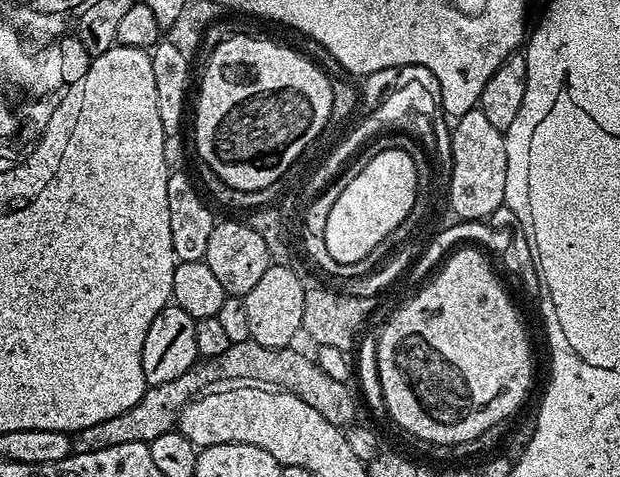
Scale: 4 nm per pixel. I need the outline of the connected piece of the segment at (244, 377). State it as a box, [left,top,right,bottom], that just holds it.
[73,341,356,453]

